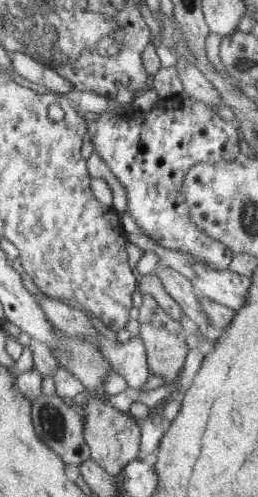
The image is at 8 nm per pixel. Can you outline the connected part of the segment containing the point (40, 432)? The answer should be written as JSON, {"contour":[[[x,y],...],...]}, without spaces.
{"contour":[[[42,393],[32,402],[31,417],[37,438],[55,451],[65,465],[79,467],[79,464],[90,457],[89,446],[84,440],[82,416],[75,411],[68,400],[63,400],[57,395]]]}

